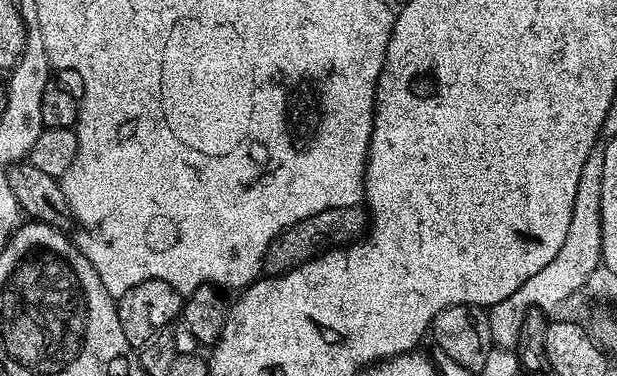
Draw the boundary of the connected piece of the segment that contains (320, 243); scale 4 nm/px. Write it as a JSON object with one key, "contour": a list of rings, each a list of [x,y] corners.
{"contour":[[[364,206],[340,207],[339,209],[323,209],[323,213],[307,217],[295,225],[285,228],[267,245],[265,254],[266,276],[286,275],[291,269],[303,265],[308,259],[316,259],[318,255],[331,251],[335,247],[344,247],[364,236],[370,226],[371,219]]]}

